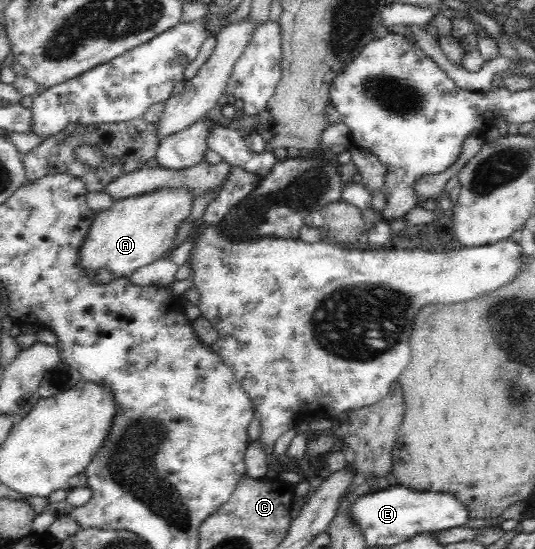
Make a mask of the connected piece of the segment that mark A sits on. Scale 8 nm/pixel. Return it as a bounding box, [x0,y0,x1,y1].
[76,189,193,285]

